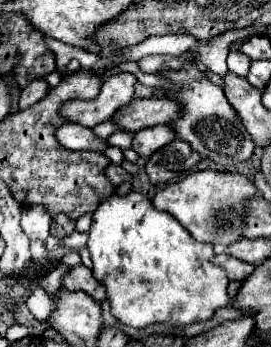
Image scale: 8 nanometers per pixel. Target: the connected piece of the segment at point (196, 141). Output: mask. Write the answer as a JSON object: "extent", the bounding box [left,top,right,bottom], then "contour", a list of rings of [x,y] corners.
{"extent":[164,65,254,167],"contour":[[[188,65],[182,71],[168,71],[164,73],[170,81],[180,83],[180,91],[172,93],[168,91],[168,97],[174,97],[180,101],[182,105],[182,117],[172,125],[172,129],[192,145],[194,151],[198,151],[202,157],[210,157],[212,161],[220,163],[222,167],[244,161],[252,155],[254,151],[254,143],[248,135],[248,131],[244,129],[240,117],[236,115],[236,111],[232,109],[232,105],[228,103],[224,91],[210,83],[200,69],[196,69],[196,65]]]}

